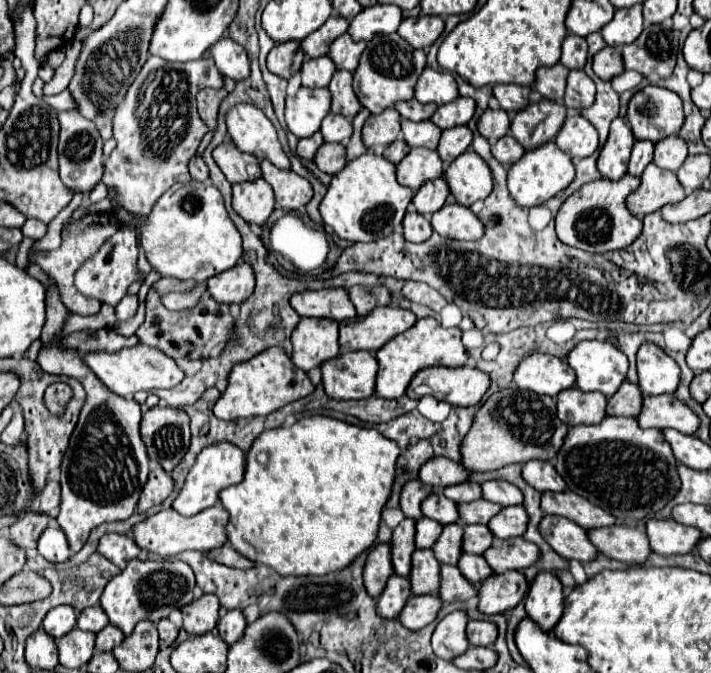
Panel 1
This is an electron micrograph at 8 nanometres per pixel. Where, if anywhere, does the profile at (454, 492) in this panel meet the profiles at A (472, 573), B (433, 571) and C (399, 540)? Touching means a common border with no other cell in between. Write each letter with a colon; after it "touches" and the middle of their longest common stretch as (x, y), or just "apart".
A: apart
B: apart
C: apart

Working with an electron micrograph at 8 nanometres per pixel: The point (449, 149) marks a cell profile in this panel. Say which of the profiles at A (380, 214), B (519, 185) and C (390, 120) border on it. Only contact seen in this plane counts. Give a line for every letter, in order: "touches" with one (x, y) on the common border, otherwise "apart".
A: apart
B: apart
C: apart

